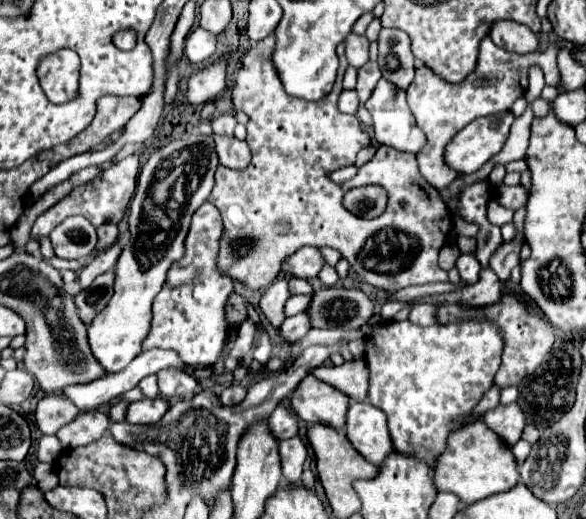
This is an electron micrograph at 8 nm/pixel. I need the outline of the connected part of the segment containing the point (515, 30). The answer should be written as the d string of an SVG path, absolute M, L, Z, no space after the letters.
M497 21L489 33L495 45L515 51L515 53L533 53L539 49L539 35L533 33L527 25L513 21Z

